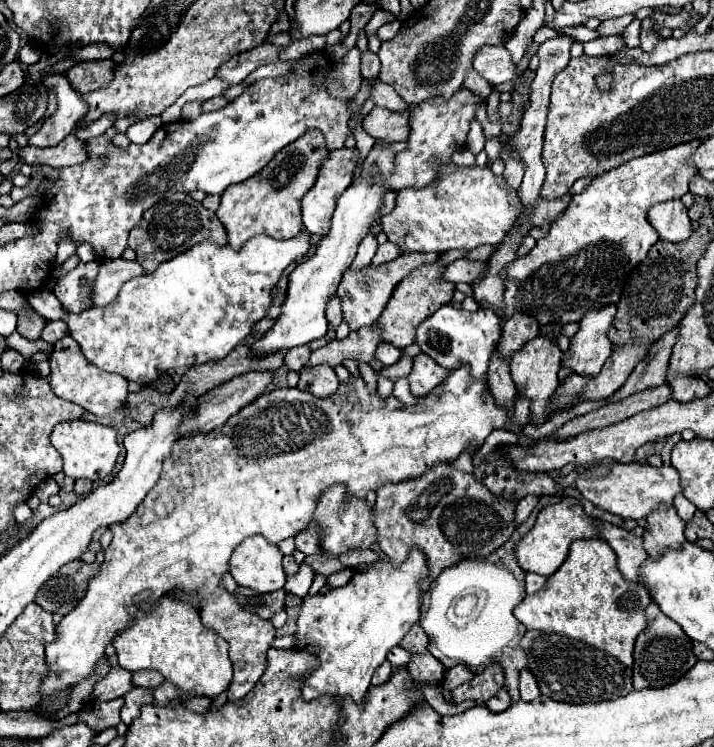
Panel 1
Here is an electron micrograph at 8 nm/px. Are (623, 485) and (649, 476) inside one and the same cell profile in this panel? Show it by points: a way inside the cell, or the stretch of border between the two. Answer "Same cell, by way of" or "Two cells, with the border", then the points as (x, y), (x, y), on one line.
Same cell, by way of (636, 477)

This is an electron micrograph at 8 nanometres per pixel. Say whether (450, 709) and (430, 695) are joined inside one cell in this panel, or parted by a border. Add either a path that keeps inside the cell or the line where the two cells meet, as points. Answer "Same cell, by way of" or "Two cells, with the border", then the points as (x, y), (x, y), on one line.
Same cell, by way of (438, 706)

